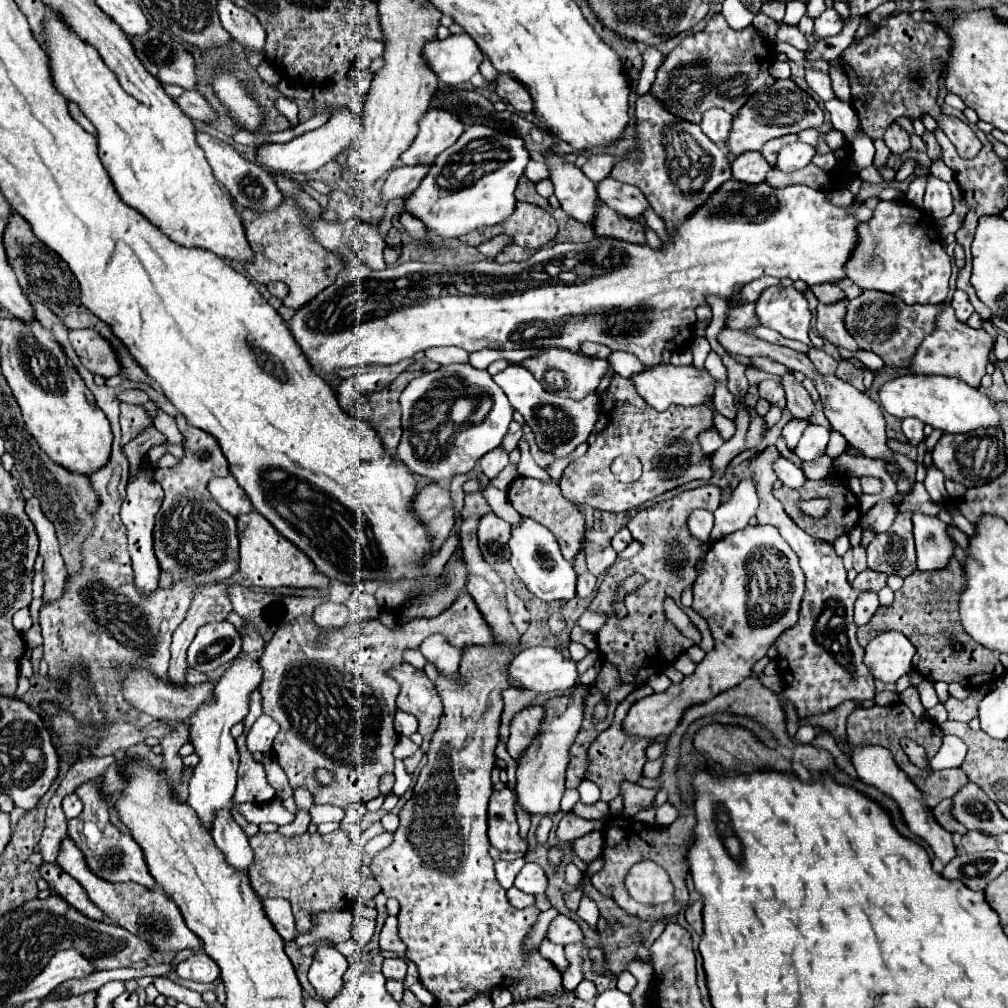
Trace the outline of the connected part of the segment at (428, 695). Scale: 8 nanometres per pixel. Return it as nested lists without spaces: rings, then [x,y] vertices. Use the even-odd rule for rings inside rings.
[[[401,662],[399,666],[387,670],[387,674],[401,686],[401,692],[397,696],[397,708],[413,714],[419,720],[417,732],[421,736],[433,734],[443,714],[443,704],[425,670],[417,670],[415,666]]]

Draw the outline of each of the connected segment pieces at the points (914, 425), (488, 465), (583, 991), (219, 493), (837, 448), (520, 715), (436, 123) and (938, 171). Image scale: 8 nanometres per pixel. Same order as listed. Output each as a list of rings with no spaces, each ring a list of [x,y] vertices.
[[[903,422],[903,432],[913,446],[917,446],[923,440],[923,424],[921,422]]]
[[[495,448],[495,450],[491,450],[491,454],[485,454],[485,456],[483,456],[483,474],[485,474],[489,480],[493,480],[507,464],[509,464],[507,452]]]
[[[583,980],[577,988],[575,988],[575,996],[579,996],[581,1000],[593,1000],[597,996],[595,992],[595,984],[589,980]]]
[[[225,476],[225,478],[213,478],[207,486],[207,490],[211,492],[211,496],[215,498],[215,502],[223,508],[229,510],[233,516],[251,512],[251,500],[247,498],[245,490],[237,484],[237,480],[233,476]]]
[[[830,431],[830,440],[826,448],[826,454],[833,458],[838,458],[844,451],[847,446],[846,439],[837,431]]]
[[[529,705],[513,716],[509,724],[511,736],[507,742],[507,752],[511,754],[513,760],[517,760],[519,754],[523,754],[523,750],[527,748],[527,742],[531,742],[531,738],[539,732],[539,722],[543,720],[544,714],[543,707]]]
[[[429,110],[419,120],[419,134],[413,144],[401,154],[401,160],[409,166],[429,164],[433,166],[437,156],[453,146],[453,142],[463,134],[463,124],[455,122],[451,114],[443,114],[441,110]]]
[[[942,159],[933,161],[930,167],[930,173],[945,182],[950,182],[953,179],[953,171],[946,166]]]

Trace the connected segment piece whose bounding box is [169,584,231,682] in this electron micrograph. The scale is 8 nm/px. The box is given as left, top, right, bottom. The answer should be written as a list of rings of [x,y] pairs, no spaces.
[[[225,584],[199,586],[195,590],[195,598],[185,620],[173,632],[171,662],[169,662],[169,676],[173,678],[173,682],[185,682],[185,668],[187,668],[185,652],[195,632],[209,622],[227,620],[229,614],[231,614],[231,602],[227,602],[225,596]]]

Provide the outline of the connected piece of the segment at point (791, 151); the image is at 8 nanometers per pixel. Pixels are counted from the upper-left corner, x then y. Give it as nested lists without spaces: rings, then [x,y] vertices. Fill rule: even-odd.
[[[797,140],[797,142],[781,148],[775,166],[781,168],[783,172],[793,172],[793,170],[805,168],[811,162],[813,156],[815,156],[815,148],[811,144],[805,144],[805,142]]]

